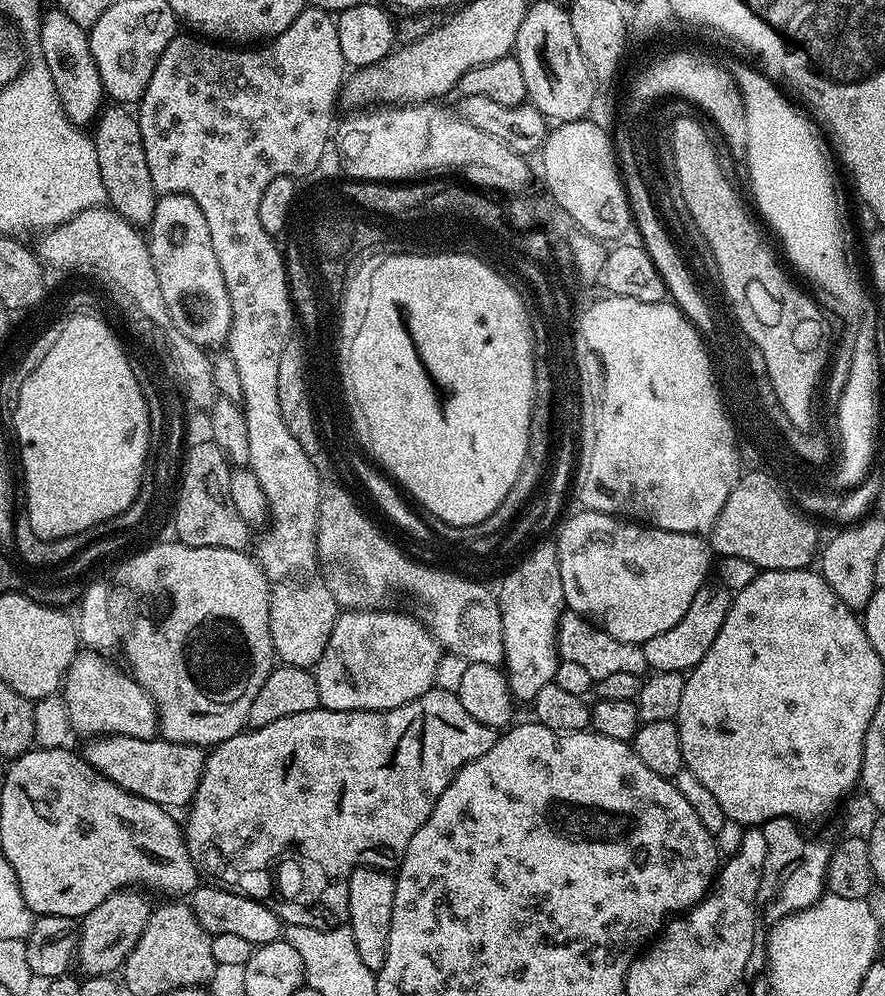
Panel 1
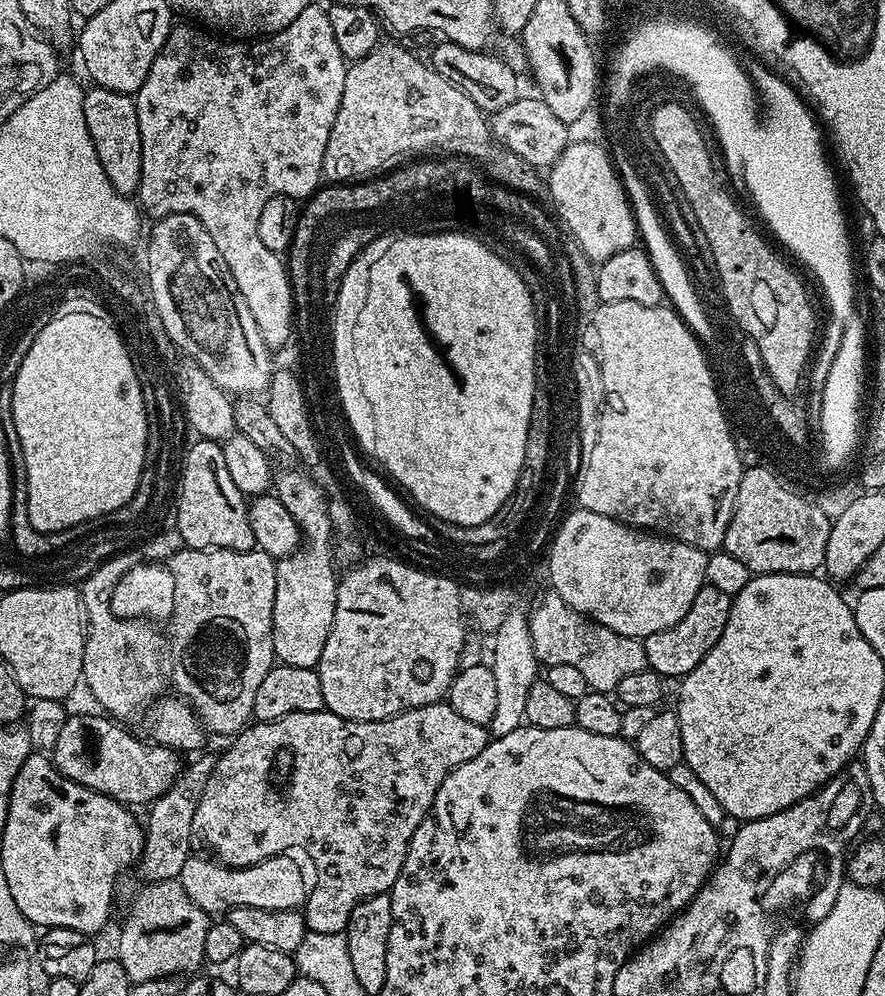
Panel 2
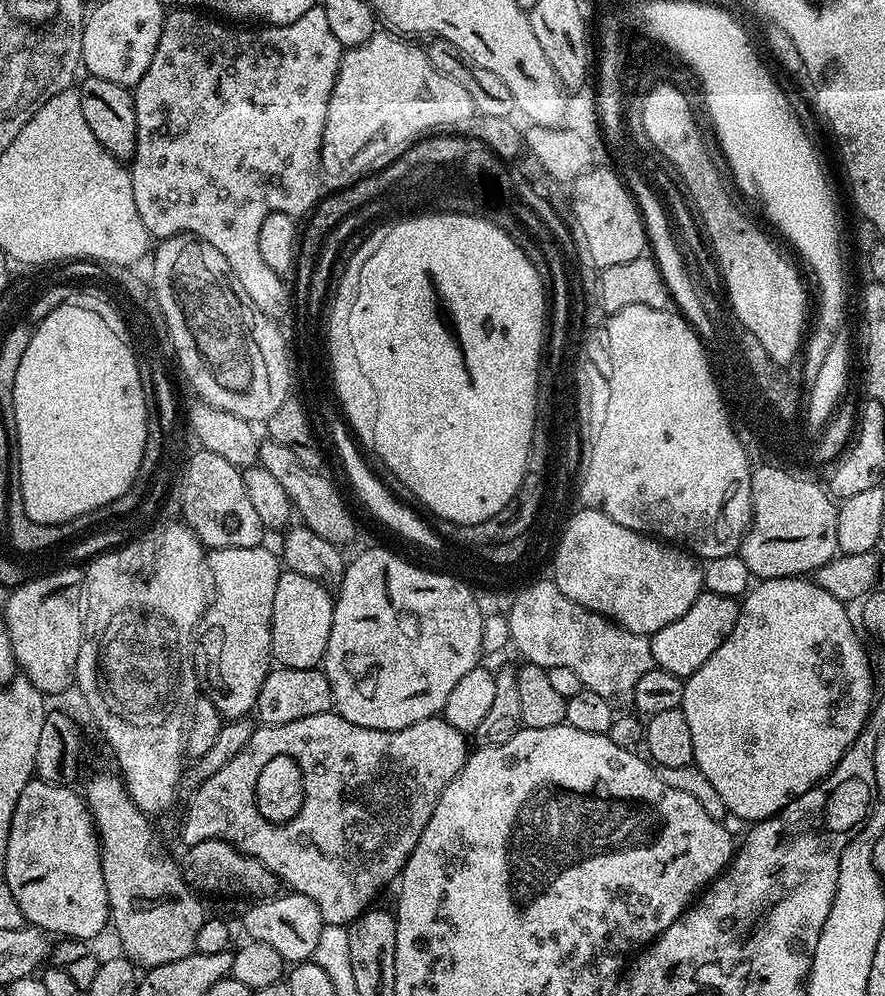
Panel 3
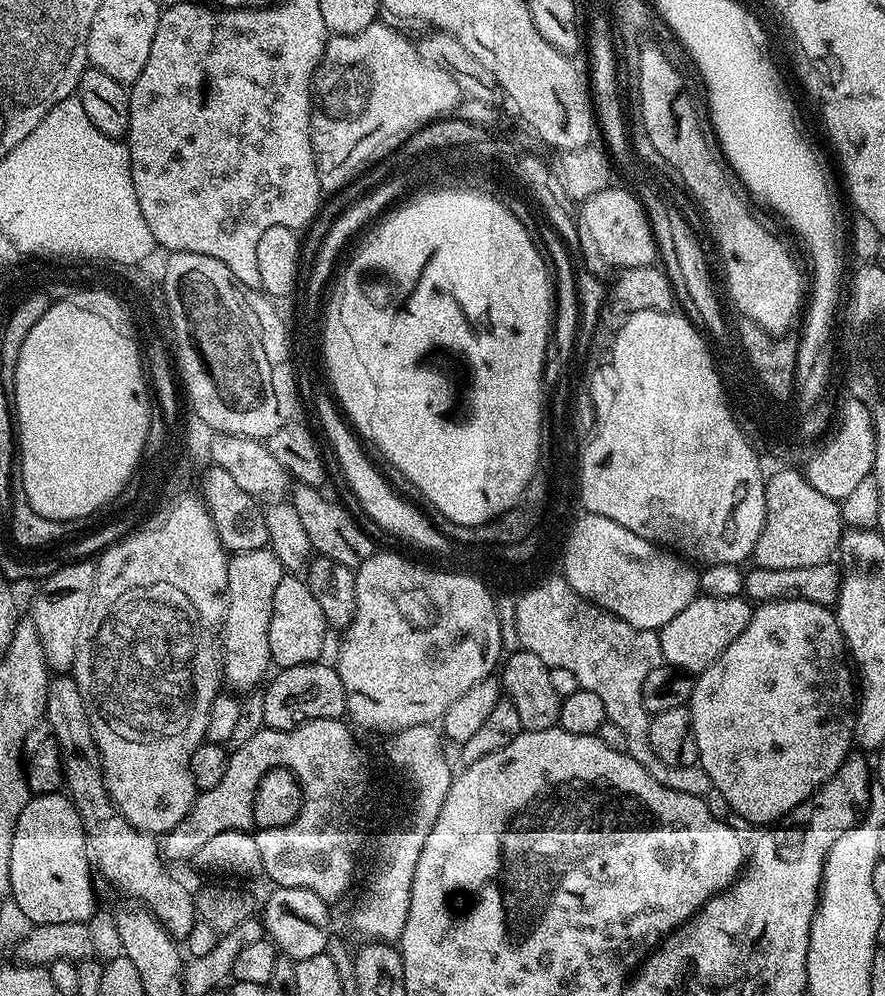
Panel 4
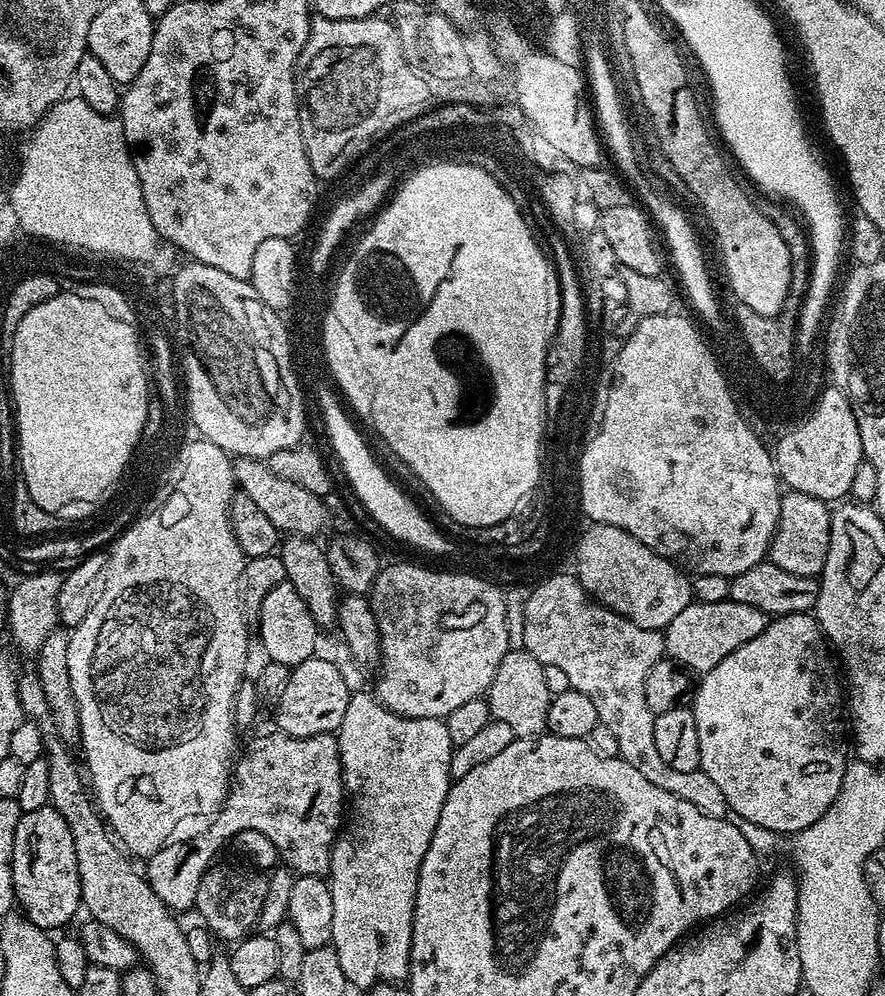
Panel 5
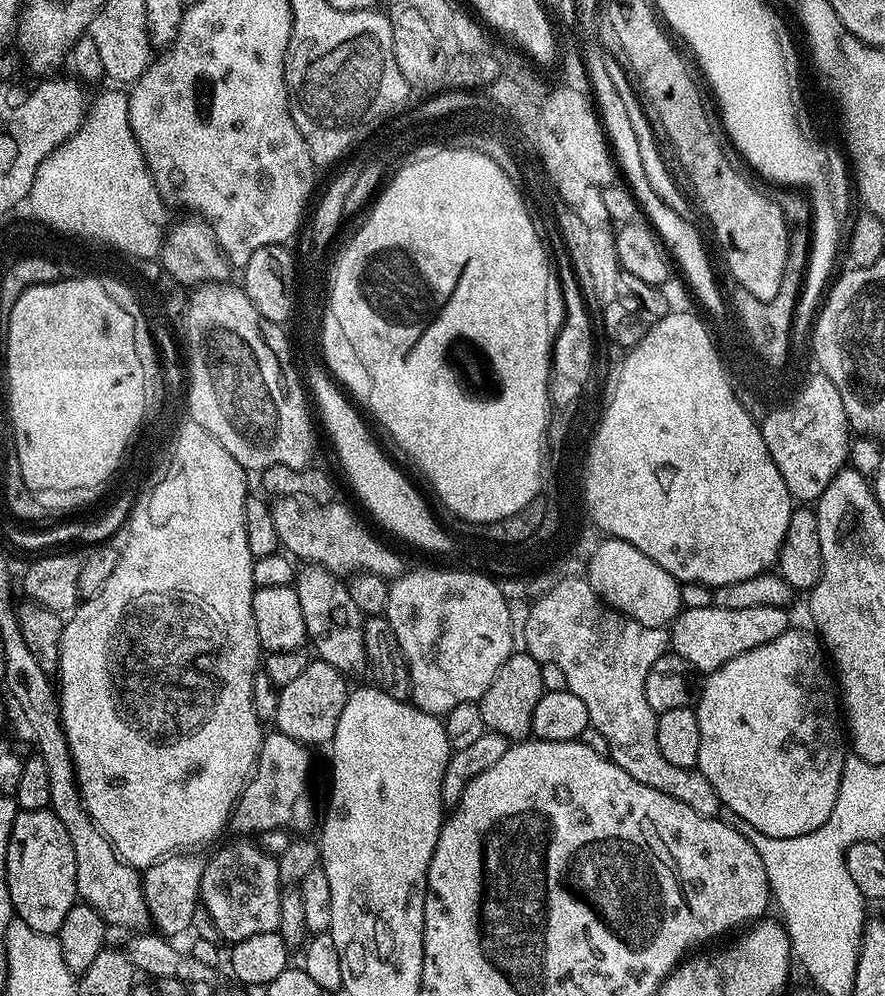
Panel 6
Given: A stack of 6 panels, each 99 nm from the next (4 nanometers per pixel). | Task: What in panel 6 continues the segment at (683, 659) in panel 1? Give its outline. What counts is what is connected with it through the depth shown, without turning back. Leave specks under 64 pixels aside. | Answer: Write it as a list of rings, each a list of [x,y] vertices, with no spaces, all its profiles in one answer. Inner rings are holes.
[[[715,606],[702,610],[684,608],[670,625],[670,648],[686,658],[697,672],[707,674],[730,662],[730,658],[746,654],[746,650],[774,642],[774,638],[790,626],[788,611],[787,607],[778,606],[750,606],[750,610],[726,610]]]

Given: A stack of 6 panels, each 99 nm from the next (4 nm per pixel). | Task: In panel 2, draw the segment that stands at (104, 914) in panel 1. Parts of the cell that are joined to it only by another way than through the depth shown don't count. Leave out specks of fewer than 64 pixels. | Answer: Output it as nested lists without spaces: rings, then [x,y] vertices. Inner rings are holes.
[[[197,755],[183,765],[178,778],[171,784],[170,790],[154,800],[149,807],[148,820],[145,819],[144,846],[136,866],[143,883],[156,883],[164,880],[175,880],[182,874],[182,866],[193,856],[194,814],[198,811],[198,802],[202,802],[202,790],[206,790],[206,782],[210,782],[210,774],[214,774],[216,756]]]

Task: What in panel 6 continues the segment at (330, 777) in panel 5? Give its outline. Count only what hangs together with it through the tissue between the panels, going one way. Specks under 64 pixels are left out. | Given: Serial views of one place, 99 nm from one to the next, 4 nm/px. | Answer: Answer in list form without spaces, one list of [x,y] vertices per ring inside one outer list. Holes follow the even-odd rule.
[[[278,730],[269,731],[265,735],[260,744],[260,759],[256,762],[254,775],[245,784],[236,807],[232,809],[231,831],[236,831],[236,834],[261,834],[276,829],[287,829],[296,834],[307,833],[304,831],[311,826],[312,815],[316,812],[315,806],[312,805],[312,784],[308,781],[308,775],[312,772],[312,756],[308,752],[311,751],[305,745]],[[181,850],[173,855],[164,856],[154,862],[149,868],[143,869],[144,897],[148,907],[148,919],[151,927],[159,935],[167,938],[176,938],[192,927],[194,910],[198,906],[200,883],[206,863],[205,857],[200,854],[189,854]]]

